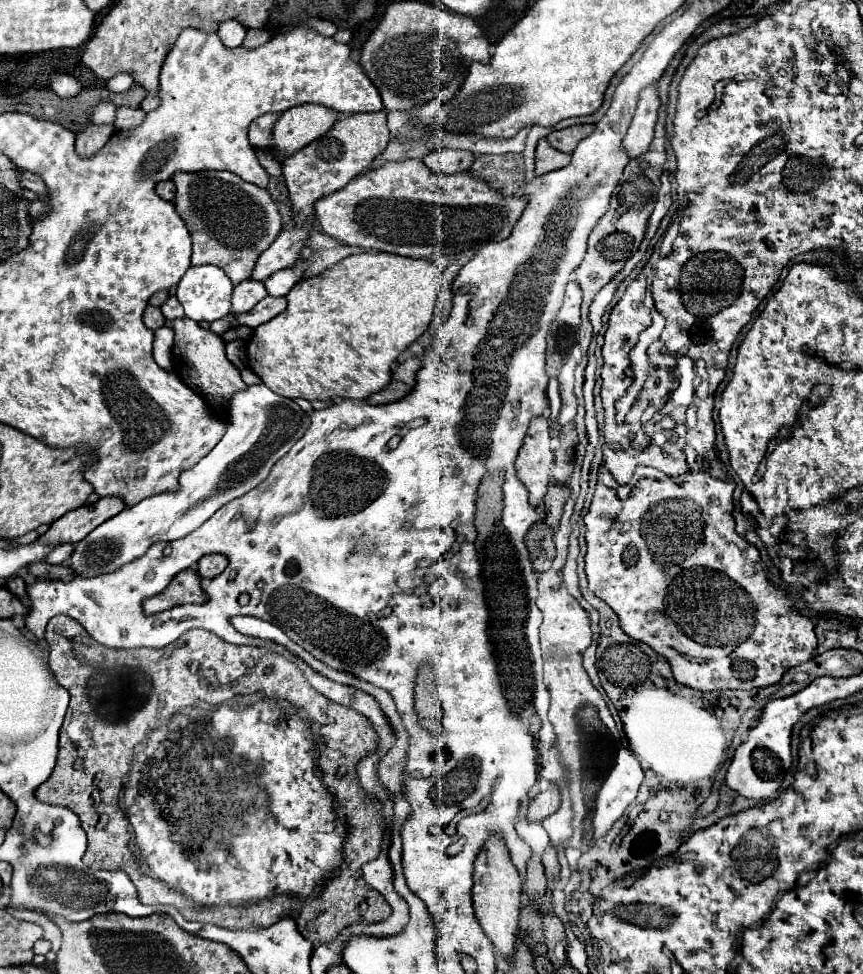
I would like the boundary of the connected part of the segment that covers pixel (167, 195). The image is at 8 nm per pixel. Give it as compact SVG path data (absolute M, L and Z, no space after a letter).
M162 181L162 183L158 183L158 185L156 185L156 193L158 193L162 199L166 199L166 201L174 201L174 193L176 193L174 183L172 183L172 181Z

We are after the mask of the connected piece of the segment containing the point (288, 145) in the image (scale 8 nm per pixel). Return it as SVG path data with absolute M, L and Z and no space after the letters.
M298 105L284 111L272 129L272 155L284 161L318 139L318 135L324 135L336 119L338 113L322 105Z

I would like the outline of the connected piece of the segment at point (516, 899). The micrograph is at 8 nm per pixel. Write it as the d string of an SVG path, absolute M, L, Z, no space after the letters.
M490 835L490 839L484 843L482 851L478 853L474 861L474 887L472 887L472 899L474 899L474 911L476 917L488 935L488 939L494 943L496 953L504 957L514 955L516 945L516 933L518 933L518 913L520 913L520 893L522 893L522 879L510 861L510 853L504 845L504 839L500 835Z

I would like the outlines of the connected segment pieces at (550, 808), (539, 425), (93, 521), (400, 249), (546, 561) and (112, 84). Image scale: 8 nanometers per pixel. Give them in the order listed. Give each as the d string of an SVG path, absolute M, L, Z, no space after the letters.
M548 785L544 791L540 791L532 801L528 809L528 821L544 821L548 815L552 815L560 807L560 789L556 785Z
M534 417L516 459L518 477L530 491L530 503L534 507L544 499L550 483L550 471L554 467L554 451L550 447L550 439L548 421L544 417Z
M102 497L92 505L84 505L80 509L68 511L58 521L50 525L50 529L38 539L40 543L78 543L82 541L90 531L94 531L100 523L106 519L118 515L124 509L124 501L120 497Z
M418 159L386 163L354 177L344 189L314 203L314 229L340 243L372 251L428 259L434 253L456 255L482 243L502 241L522 215L526 197L502 199L482 179L458 175L430 175Z
M544 521L534 523L526 535L526 545L528 545L530 557L532 557L532 567L536 573L548 571L552 565L552 559L556 555L552 537L554 537L554 529L548 527Z
M118 73L118 75L114 75L114 79L110 79L110 81L106 83L106 87L108 87L110 91L114 91L114 93L128 91L132 85L134 85L134 79L130 77L130 73Z

